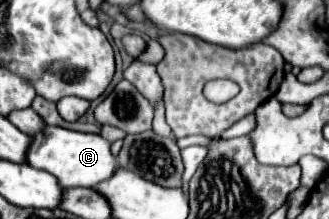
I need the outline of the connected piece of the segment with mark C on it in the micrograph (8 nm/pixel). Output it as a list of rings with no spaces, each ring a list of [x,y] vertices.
[[[45,127],[45,133],[33,137],[33,149],[29,149],[29,165],[55,175],[61,185],[71,187],[95,187],[119,169],[117,155],[111,153],[111,143],[95,133],[79,133],[63,127]]]

